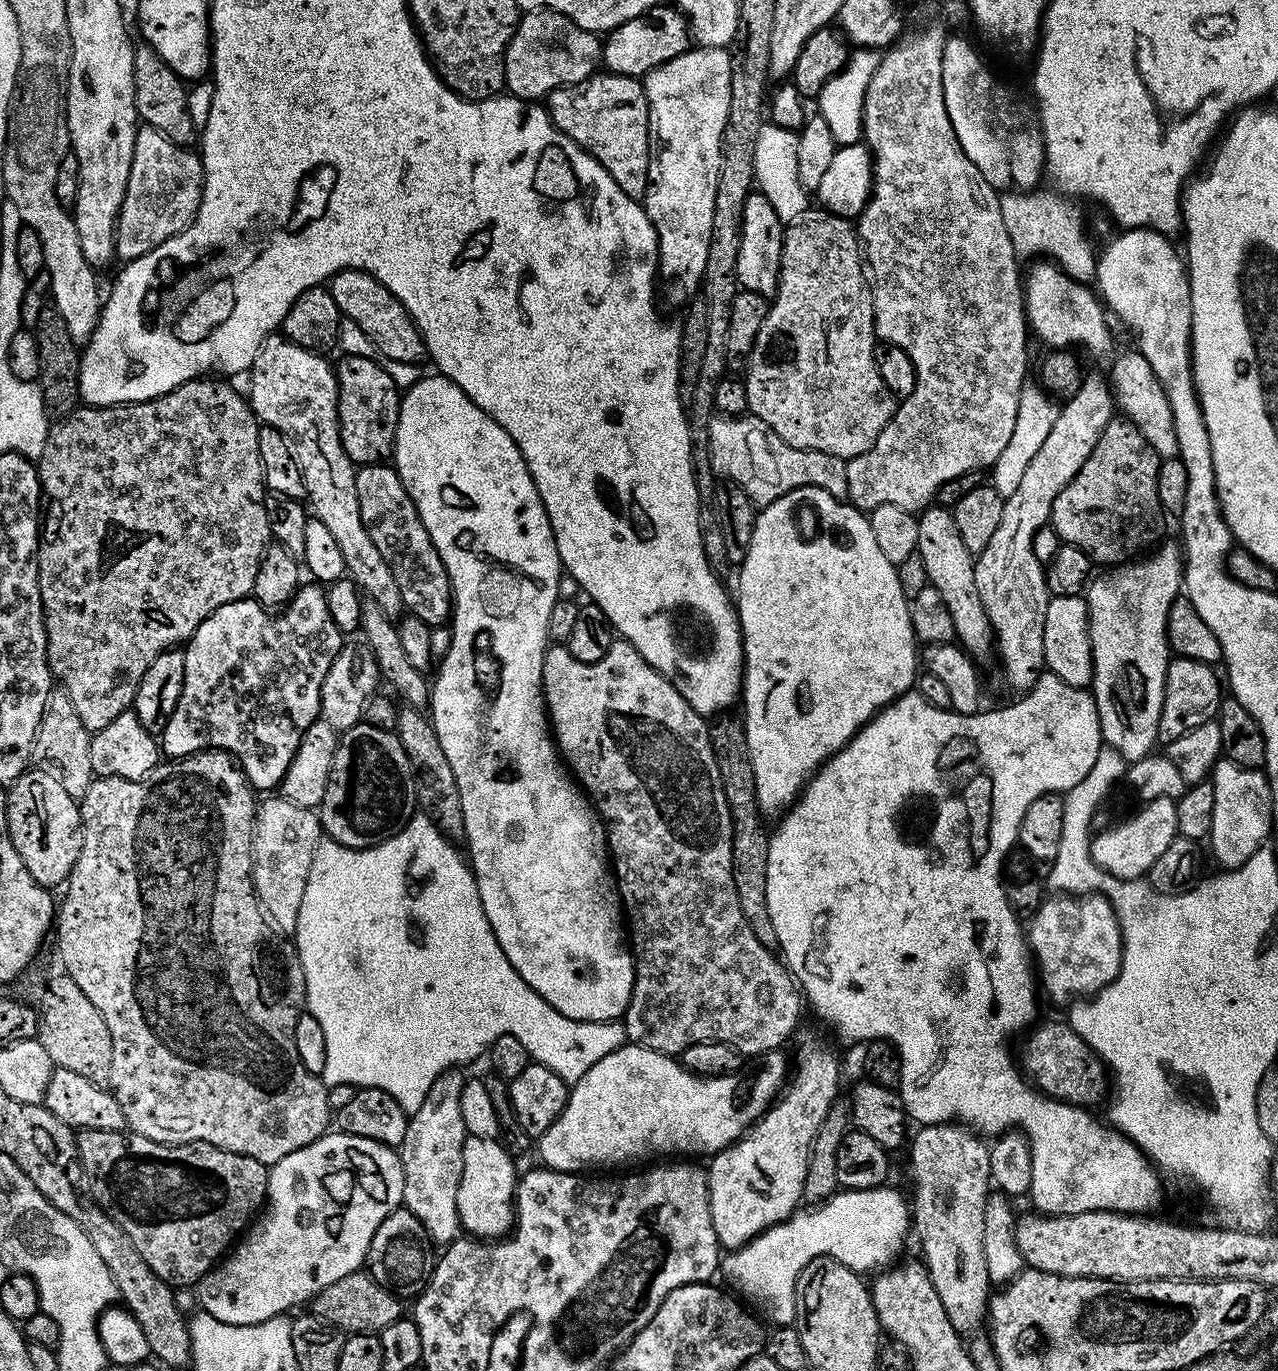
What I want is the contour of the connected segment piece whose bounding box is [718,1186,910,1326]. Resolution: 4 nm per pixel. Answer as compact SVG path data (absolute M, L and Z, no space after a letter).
M881 1186L870 1190L854 1190L853 1192L840 1190L819 1206L813 1207L816 1208L813 1212L803 1212L803 1210L793 1212L787 1220L768 1228L761 1236L754 1237L741 1248L731 1249L721 1259L718 1272L721 1277L724 1275L725 1282L723 1281L723 1283L729 1289L739 1293L749 1305L757 1304L761 1312L759 1315L769 1325L780 1326L785 1323L784 1304L791 1305L795 1301L797 1278L802 1274L804 1267L816 1257L829 1256L850 1270L861 1274L887 1269L897 1259L895 1256L903 1250L904 1239L907 1238L908 1232L910 1236L909 1201L906 1196L904 1200L902 1193L895 1192L894 1189L888 1187Z

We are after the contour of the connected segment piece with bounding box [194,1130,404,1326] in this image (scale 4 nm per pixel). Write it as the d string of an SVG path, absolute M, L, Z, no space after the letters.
M339 1130L319 1136L310 1146L286 1154L286 1158L269 1167L266 1203L239 1243L195 1285L199 1307L218 1318L218 1322L250 1326L285 1315L287 1308L295 1304L307 1305L326 1286L338 1282L338 1278L361 1271L374 1230L394 1209L401 1207L403 1199L404 1170L397 1149Z

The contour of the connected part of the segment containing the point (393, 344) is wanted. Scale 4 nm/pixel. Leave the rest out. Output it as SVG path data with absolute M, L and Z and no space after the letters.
M344 268L331 277L327 290L338 302L338 310L343 318L355 323L366 334L377 353L394 362L406 362L419 365L425 359L424 339L416 329L408 311L370 274L358 272L355 268Z

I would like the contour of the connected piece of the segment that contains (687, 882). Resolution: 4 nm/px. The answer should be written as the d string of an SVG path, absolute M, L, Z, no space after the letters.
M623 638L613 639L606 658L593 664L578 662L578 658L574 658L574 654L570 654L567 647L549 647L542 662L542 682L544 703L557 749L563 763L586 793L604 825L616 887L620 890L621 905L626 909L626 928L630 933L630 951L636 965L636 981L632 987L628 1009L622 1017L625 1037L633 1044L641 1044L643 1048L674 1057L679 1057L680 1053L686 1050L686 1046L707 1040L728 1044L745 1058L760 1058L765 1052L783 1049L783 1044L791 1038L792 1031L800 1020L802 992L793 973L781 963L777 953L762 946L762 942L754 938L754 930L750 930L746 914L742 914L742 906L738 906L738 890L734 890L732 869L730 806L726 802L726 790L722 790L722 774L718 774L718 762L714 758L709 721L699 716L690 706L690 702L686 702L682 694L678 694L675 686L661 672L654 670L654 666L650 666L650 662L646 662L646 658L642 658L642 654L638 654L638 650L634 650L634 646Z

